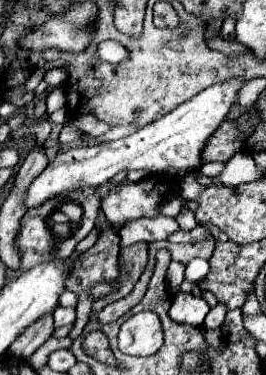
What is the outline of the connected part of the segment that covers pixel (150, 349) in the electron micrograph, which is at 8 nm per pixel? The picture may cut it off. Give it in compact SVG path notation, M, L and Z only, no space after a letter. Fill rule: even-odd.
M140 312L130 316L118 334L118 346L130 356L152 356L160 350L162 328L154 312Z

